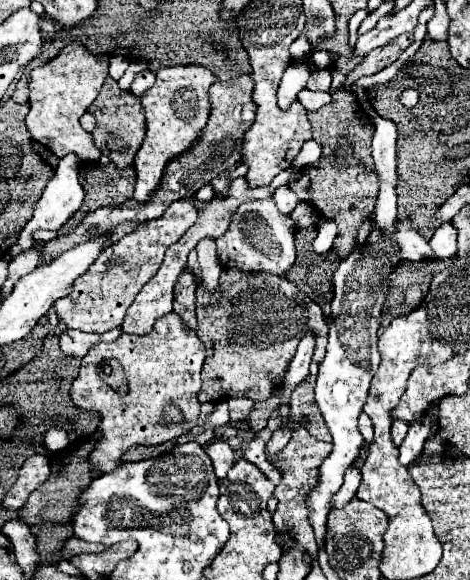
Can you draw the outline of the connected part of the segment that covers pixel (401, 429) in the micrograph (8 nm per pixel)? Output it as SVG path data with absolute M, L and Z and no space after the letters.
M396 419L396 421L392 423L392 441L394 441L396 445L400 445L400 443L404 441L404 437L406 437L406 433L408 433L408 427L410 427L410 423L408 423L408 421L402 421L402 419Z

